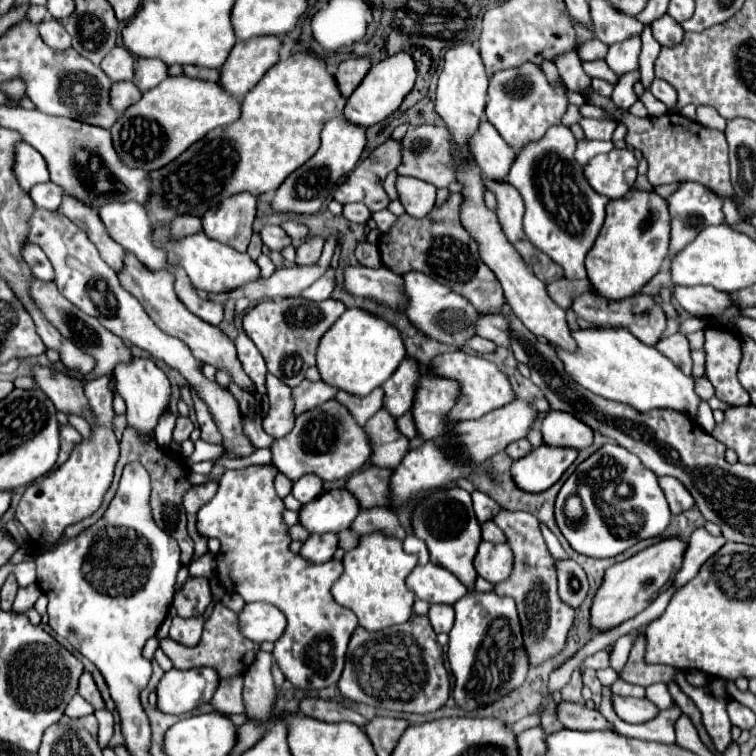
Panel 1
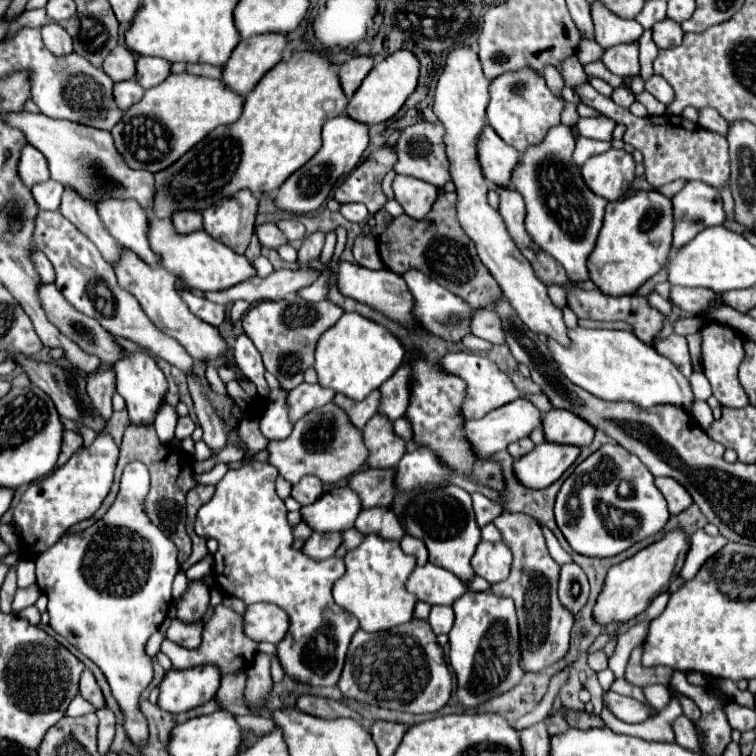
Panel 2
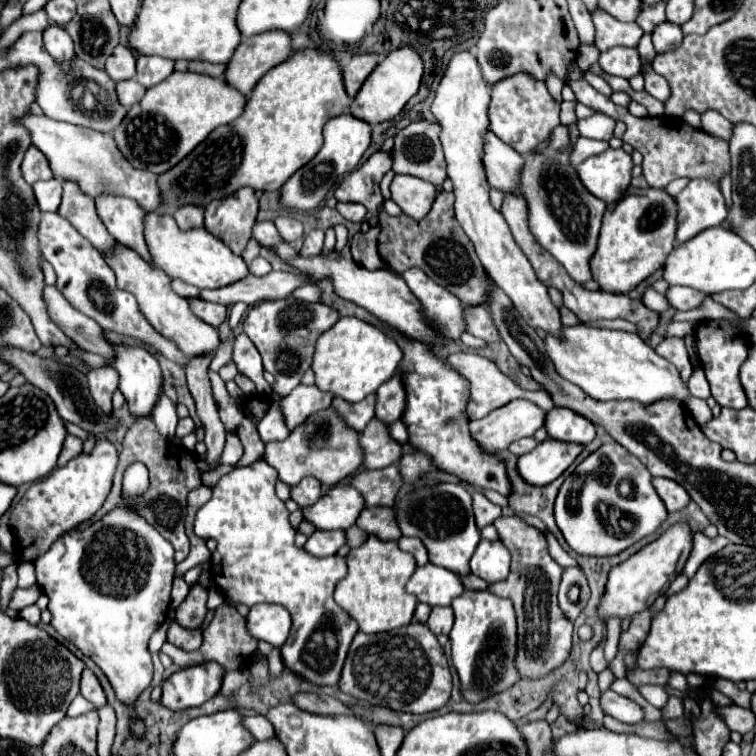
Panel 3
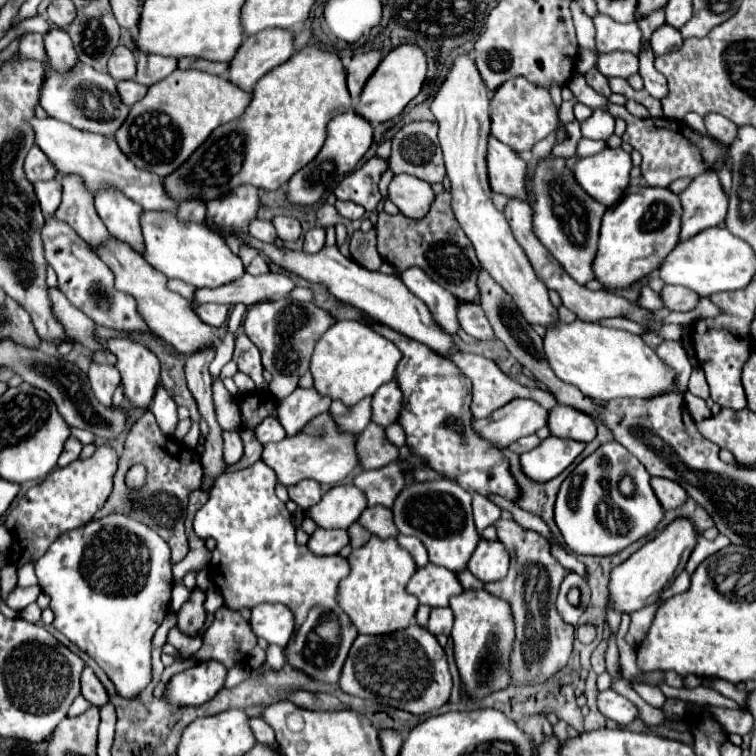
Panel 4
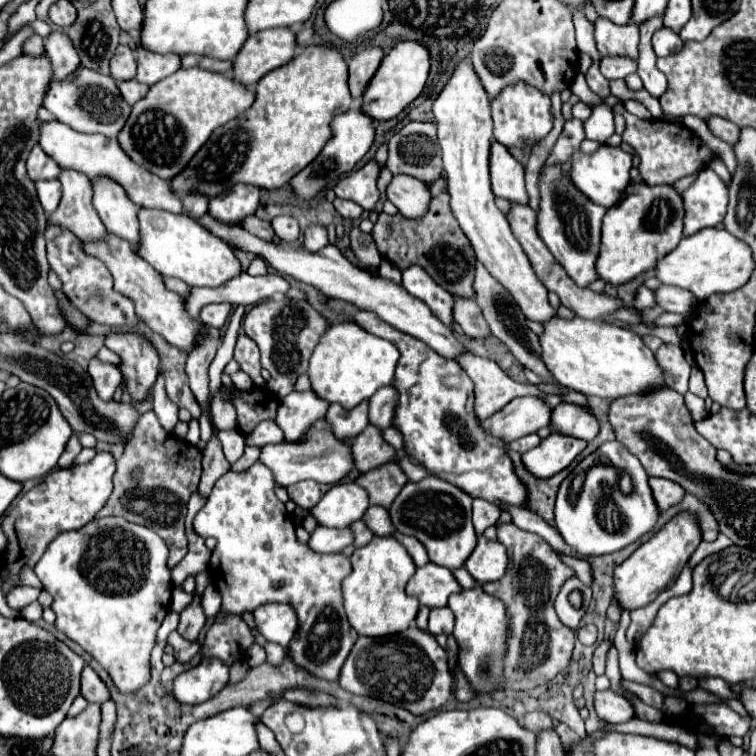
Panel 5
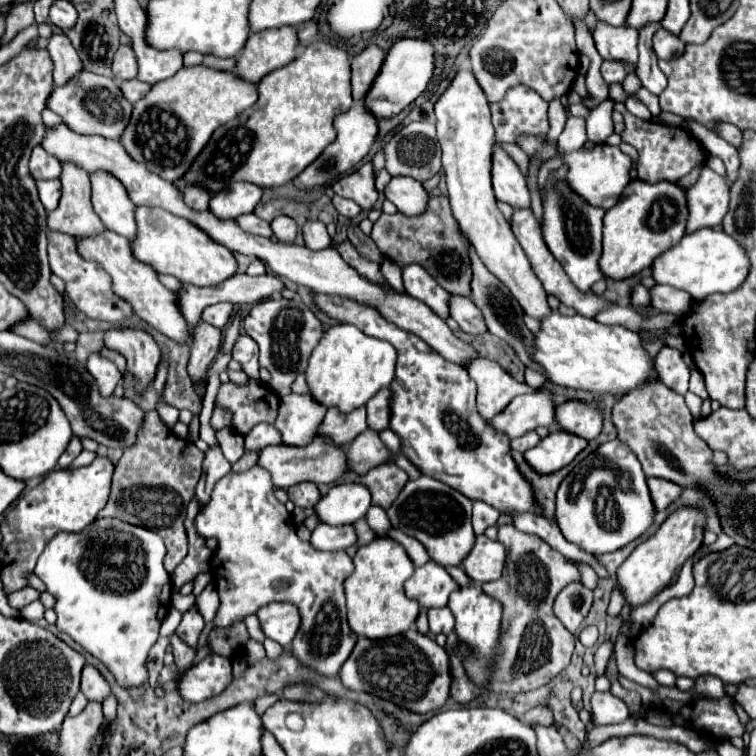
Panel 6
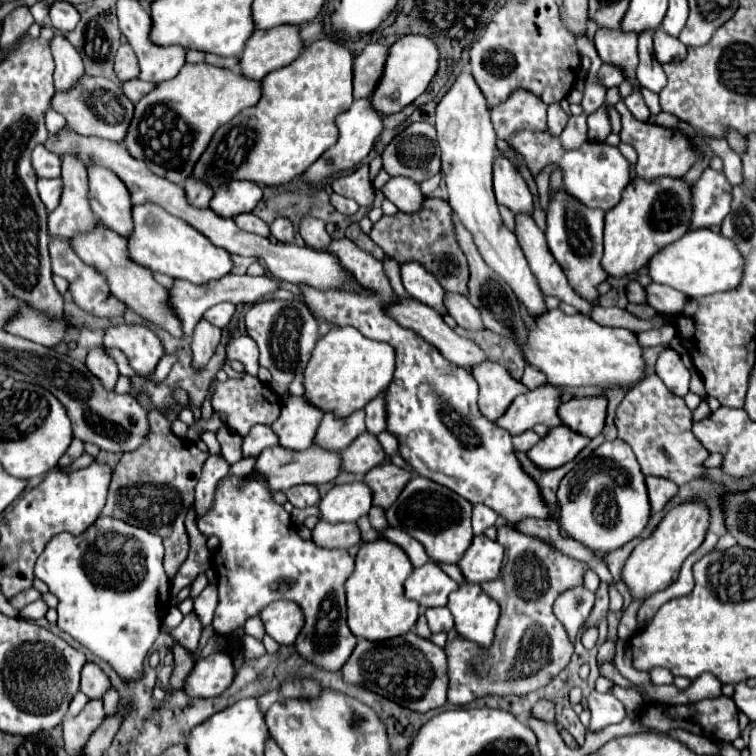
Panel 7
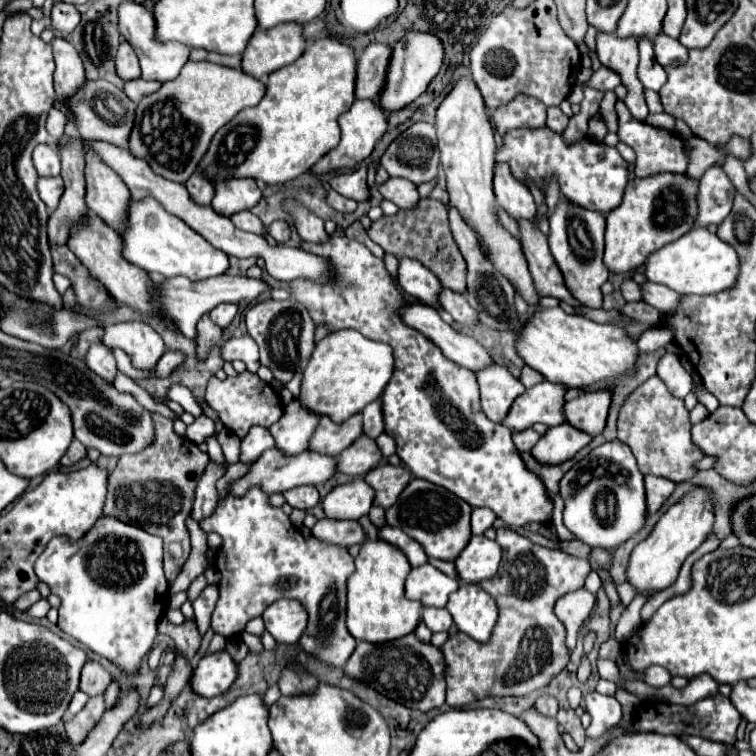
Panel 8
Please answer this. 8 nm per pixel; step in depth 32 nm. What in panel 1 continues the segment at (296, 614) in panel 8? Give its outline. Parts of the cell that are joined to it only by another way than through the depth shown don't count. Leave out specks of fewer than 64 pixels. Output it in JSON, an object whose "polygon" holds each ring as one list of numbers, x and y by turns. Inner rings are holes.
{"polygon":[[252,602,246,604,244,610,238,614,238,624,242,636,248,636,252,642,276,642,286,628,284,614,270,604]]}

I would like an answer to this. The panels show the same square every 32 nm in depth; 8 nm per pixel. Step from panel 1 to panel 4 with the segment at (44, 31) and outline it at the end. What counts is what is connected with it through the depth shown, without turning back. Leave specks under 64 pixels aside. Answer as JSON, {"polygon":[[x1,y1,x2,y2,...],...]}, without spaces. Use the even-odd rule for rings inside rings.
{"polygon":[[50,28,44,36,44,44,46,44,46,52,52,60,52,66,58,72,68,72,68,68,72,68,72,64,78,60,72,40,66,34,66,30,62,30,62,28]]}

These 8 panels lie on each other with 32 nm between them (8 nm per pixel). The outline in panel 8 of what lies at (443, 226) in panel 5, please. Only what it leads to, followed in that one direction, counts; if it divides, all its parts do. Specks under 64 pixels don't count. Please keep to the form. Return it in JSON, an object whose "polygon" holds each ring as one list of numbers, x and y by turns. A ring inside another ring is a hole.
{"polygon":[[424,198,420,200,418,208,414,212,402,212,394,216,382,216,380,220,372,222,368,236,384,248,386,254,396,256,398,260,402,258,412,258,422,262,428,270,436,274,440,284,452,292,466,292,466,260,460,254,456,240,450,230,448,222,448,204,442,204,440,200,434,198]]}

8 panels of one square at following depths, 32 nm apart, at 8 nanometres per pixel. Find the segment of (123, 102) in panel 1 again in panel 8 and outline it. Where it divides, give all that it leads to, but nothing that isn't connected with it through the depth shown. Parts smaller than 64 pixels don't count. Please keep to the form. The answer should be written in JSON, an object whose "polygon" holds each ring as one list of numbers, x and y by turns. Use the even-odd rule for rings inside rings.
{"polygon":[[136,78,136,80,130,80,124,84,124,94,132,100,132,102,140,102,144,96,156,92,160,88,160,82,146,82,142,78]]}

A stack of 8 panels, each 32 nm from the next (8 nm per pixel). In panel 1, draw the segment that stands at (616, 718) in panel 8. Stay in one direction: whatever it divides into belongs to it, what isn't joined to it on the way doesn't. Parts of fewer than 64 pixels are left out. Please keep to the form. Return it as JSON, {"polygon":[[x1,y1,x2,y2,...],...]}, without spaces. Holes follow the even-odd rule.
{"polygon":[[614,696,614,710,624,722,630,722,630,724,648,722,660,714,660,708,648,698]]}

